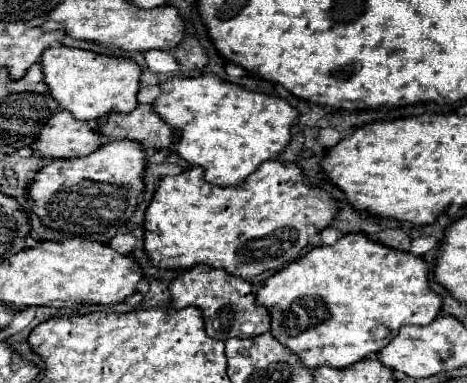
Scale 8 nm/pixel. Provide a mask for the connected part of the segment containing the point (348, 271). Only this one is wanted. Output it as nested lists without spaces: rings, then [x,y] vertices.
[[[348,233],[334,245],[322,245],[296,259],[264,281],[256,303],[270,311],[270,333],[300,357],[304,367],[350,367],[370,353],[378,353],[390,339],[374,339],[374,329],[386,325],[396,337],[404,325],[428,325],[436,319],[442,299],[428,287],[424,259],[370,241],[362,233]]]

